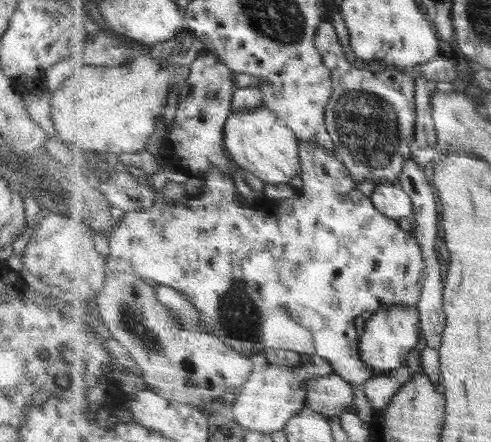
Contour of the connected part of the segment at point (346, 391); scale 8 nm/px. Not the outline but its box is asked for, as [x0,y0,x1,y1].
[305,373,356,418]

